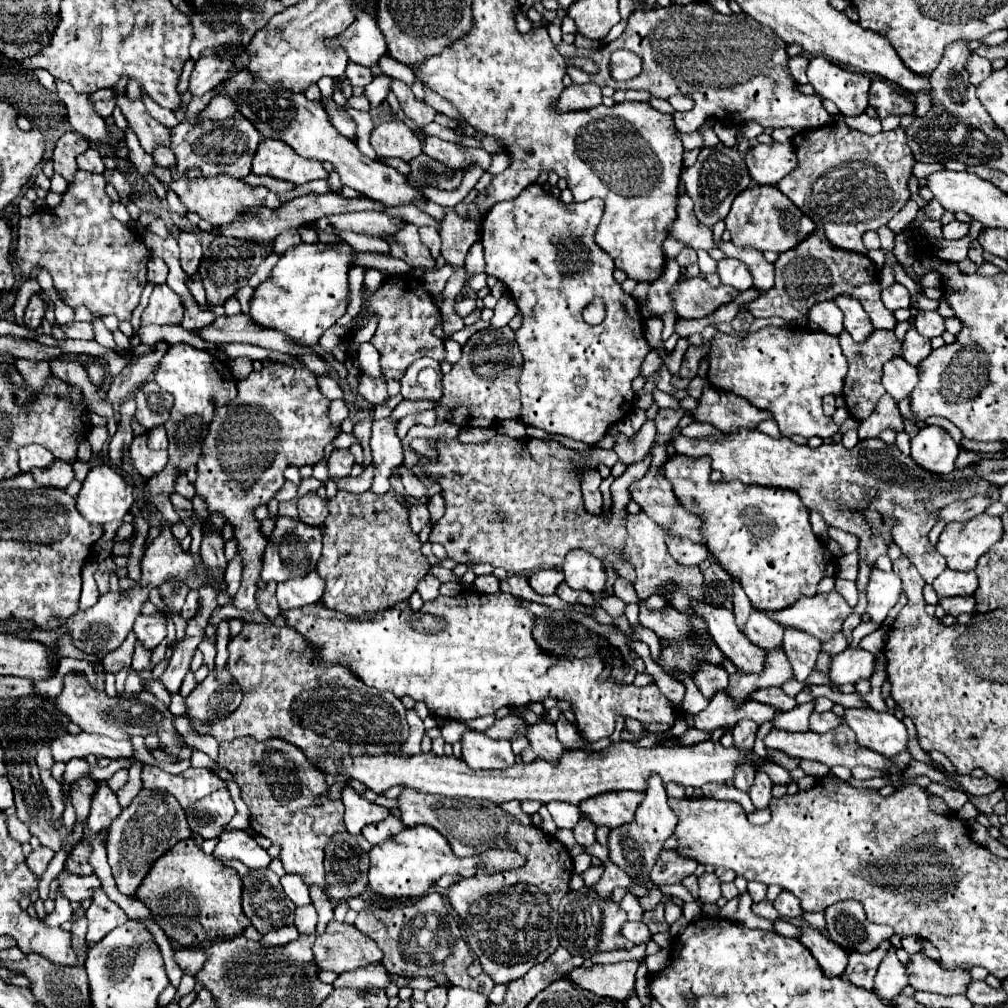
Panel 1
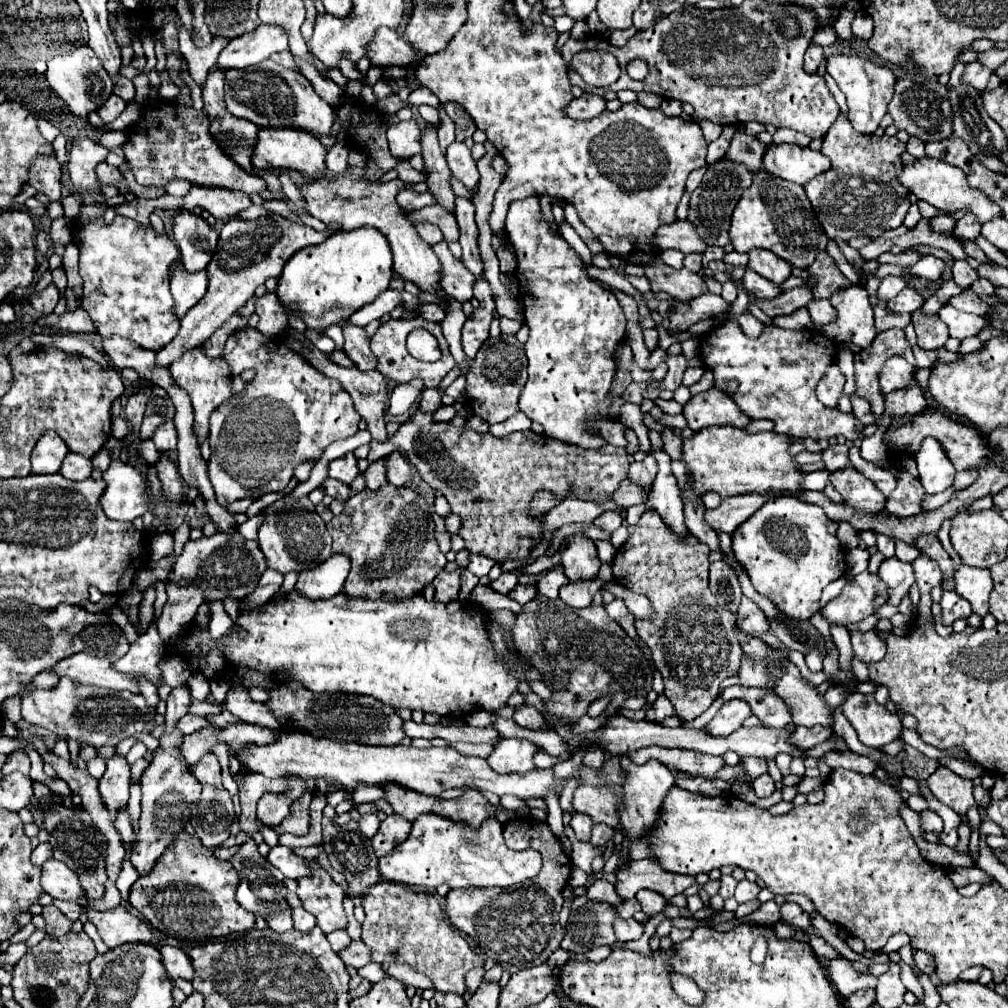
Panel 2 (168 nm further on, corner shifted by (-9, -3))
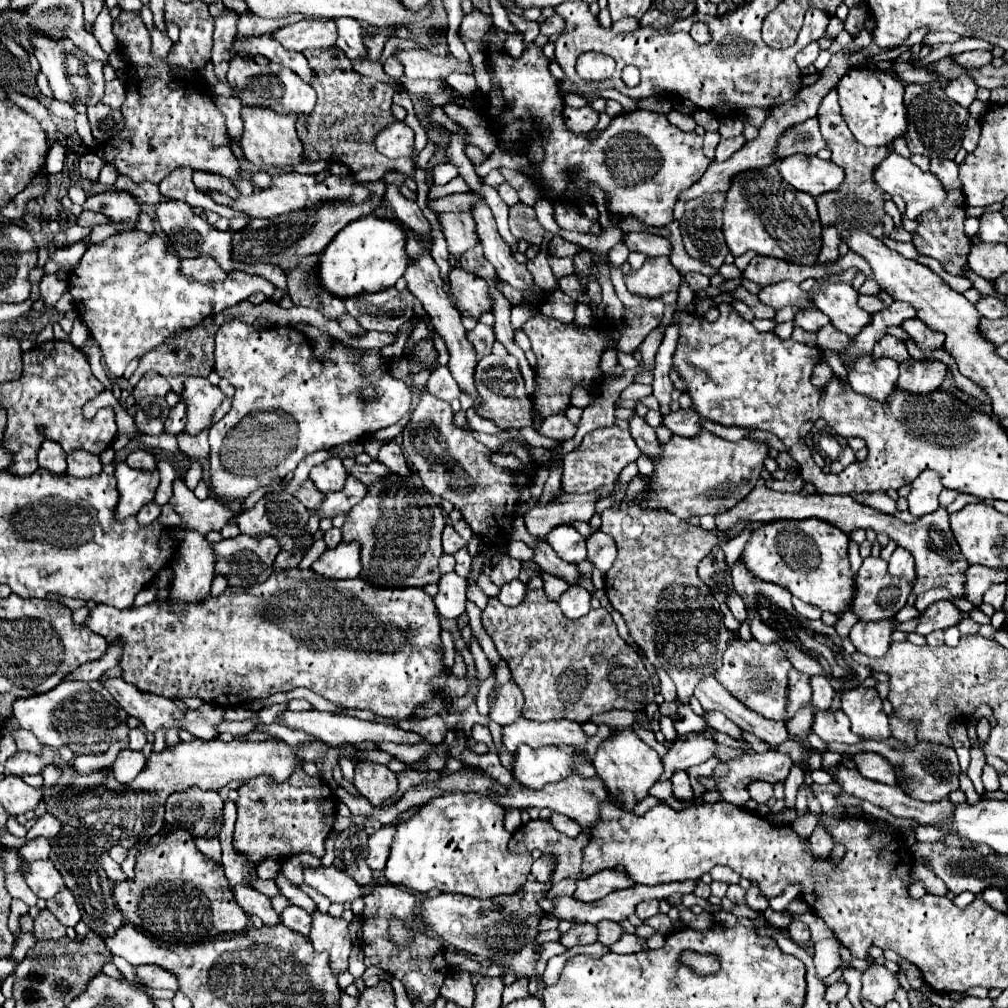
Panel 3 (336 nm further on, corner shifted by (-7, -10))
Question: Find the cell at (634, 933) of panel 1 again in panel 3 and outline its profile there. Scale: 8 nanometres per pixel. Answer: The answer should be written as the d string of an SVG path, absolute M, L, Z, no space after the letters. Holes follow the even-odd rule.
M601 921L601 923L597 923L597 927L599 927L599 941L607 947L613 945L615 941L619 941L621 935L625 933L625 929L615 921Z

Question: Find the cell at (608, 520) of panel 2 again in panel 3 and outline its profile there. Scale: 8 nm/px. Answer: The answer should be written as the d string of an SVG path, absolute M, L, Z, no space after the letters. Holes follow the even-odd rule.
M595 531L589 539L587 539L587 559L601 571L607 573L613 565L613 559L617 555L615 549L615 541L613 537L609 537L603 531Z

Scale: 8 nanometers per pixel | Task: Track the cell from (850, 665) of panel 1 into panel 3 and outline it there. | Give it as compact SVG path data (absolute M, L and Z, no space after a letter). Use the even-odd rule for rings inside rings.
M875 621L875 623L855 623L851 629L851 643L855 649L867 657L883 657L889 649L889 635L891 635L891 621Z

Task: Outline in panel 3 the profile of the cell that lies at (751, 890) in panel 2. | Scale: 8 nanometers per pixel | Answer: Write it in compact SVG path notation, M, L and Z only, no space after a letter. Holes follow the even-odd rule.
M753 885L745 891L745 903L747 903L747 907L751 907L755 911L765 911L769 907L767 899L761 897L761 891L757 887L753 887Z

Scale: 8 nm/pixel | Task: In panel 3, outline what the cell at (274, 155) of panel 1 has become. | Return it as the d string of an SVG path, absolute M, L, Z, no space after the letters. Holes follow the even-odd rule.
M243 109L241 113L243 113L243 123L245 123L241 149L243 149L245 159L251 165L259 169L269 169L269 167L285 169L285 167L307 161L303 141L297 137L297 129L295 129L297 117L273 113L271 109Z

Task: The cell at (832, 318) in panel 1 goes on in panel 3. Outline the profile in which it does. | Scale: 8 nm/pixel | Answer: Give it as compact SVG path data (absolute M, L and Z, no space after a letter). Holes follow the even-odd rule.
M801 309L795 315L795 325L799 325L805 331L817 333L827 323L829 323L829 317L825 317L825 313L821 313L819 309Z

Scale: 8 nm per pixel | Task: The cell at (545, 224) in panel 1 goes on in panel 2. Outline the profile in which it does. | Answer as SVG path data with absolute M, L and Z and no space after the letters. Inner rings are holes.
M523 198L515 200L509 206L507 220L505 220L505 232L509 244L517 252L517 282L519 292L525 306L525 324L531 330L531 336L525 344L525 354L529 360L527 366L527 384L519 398L519 408L533 420L539 422L549 438L575 444L581 448L599 448L607 442L601 436L593 436L585 430L583 420L587 416L599 416L599 418L611 418L613 412L623 406L621 398L613 400L613 406L607 416L601 416L597 412L597 404L609 398L611 392L611 380L615 376L617 364L613 360L613 350L619 346L619 342L625 338L625 314L609 290L603 290L599 284L587 278L583 260L575 254L575 250L555 232L549 230L549 224L543 220L539 198Z

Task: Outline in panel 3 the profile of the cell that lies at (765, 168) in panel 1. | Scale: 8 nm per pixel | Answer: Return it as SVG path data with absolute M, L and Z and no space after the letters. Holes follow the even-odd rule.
M789 155L777 163L781 177L799 191L805 191L813 197L837 189L843 181L843 169L833 165L833 161L823 161L819 157L809 155Z

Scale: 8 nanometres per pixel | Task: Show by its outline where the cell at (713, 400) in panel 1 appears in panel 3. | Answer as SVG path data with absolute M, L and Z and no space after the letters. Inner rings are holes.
M691 407L691 409L679 409L677 413L669 413L667 417L663 417L663 425L667 429L671 429L675 435L683 435L683 437L697 437L697 433L701 433L701 415Z

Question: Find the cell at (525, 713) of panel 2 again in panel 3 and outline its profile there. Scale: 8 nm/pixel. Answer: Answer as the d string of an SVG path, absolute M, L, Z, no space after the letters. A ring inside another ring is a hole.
M505 683L501 687L495 687L497 701L491 707L489 717L499 725L511 725L521 717L523 709L523 693L515 683Z

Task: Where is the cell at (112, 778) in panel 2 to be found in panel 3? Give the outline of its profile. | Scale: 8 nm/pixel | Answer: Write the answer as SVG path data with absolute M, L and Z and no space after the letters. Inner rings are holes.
M121 751L115 759L115 763L111 765L111 773L113 777L121 783L121 785L129 785L139 771L145 767L145 757L141 751Z

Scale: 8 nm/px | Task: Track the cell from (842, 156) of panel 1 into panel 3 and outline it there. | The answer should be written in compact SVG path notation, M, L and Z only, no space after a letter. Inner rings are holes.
M831 89L819 107L819 125L821 125L821 133L827 141L827 149L831 149L831 161L839 163L839 167L845 171L845 179L839 185L839 189L831 191L831 193L823 193L819 197L815 197L817 201L817 209L819 209L819 219L823 223L823 227L835 227L839 233L847 231L871 231L877 225L883 225L883 217L885 217L885 199L883 199L883 189L879 189L879 185L873 179L873 173L877 169L877 165L889 155L889 151L885 147L865 147L859 145L853 137L851 131L847 127L847 123L841 117L841 109L839 109L839 101L837 101L837 91Z

